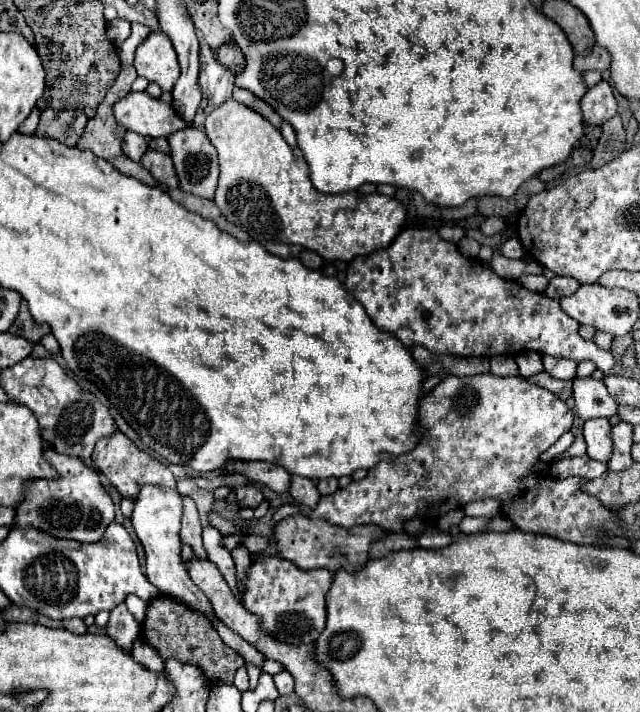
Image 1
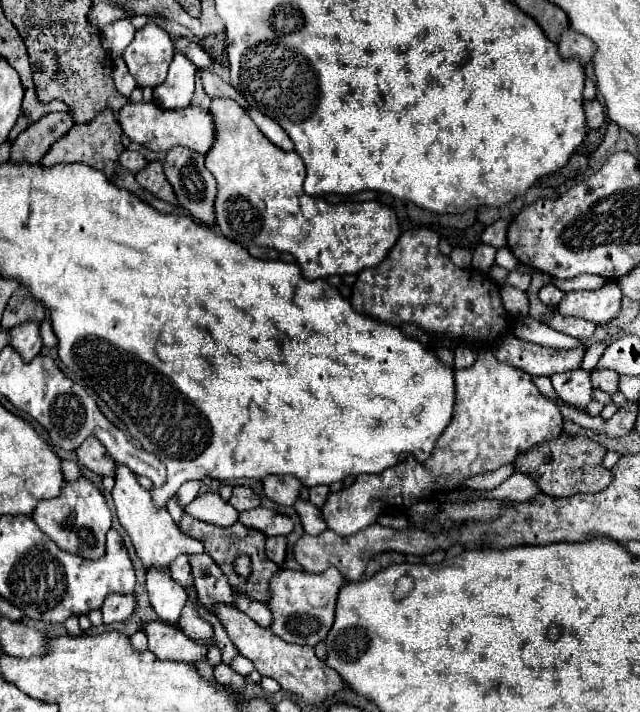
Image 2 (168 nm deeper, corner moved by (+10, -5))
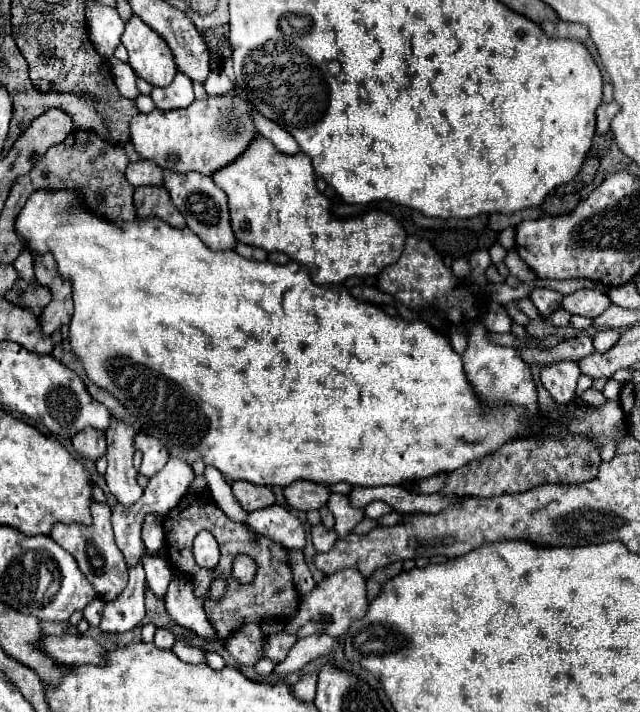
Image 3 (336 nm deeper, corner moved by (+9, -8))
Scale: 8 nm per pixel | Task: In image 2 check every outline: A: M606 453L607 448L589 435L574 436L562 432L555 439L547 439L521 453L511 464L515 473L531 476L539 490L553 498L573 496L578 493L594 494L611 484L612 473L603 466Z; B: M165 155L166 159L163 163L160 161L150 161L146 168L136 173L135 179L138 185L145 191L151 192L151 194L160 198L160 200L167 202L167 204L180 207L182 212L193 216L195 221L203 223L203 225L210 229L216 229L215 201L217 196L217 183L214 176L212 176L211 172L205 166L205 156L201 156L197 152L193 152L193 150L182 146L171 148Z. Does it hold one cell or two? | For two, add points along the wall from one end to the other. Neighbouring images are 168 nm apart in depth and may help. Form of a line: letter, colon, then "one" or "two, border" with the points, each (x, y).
A: one
B: two, border (163, 163), (162, 170), (165, 179), (171, 186), (179, 206)

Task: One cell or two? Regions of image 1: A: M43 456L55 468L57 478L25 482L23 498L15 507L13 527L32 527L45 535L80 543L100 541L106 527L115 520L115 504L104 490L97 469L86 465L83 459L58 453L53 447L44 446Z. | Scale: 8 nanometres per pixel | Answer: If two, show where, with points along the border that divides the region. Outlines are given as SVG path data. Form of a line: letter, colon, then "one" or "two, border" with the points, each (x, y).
A: one

